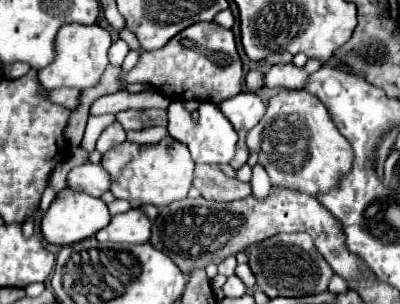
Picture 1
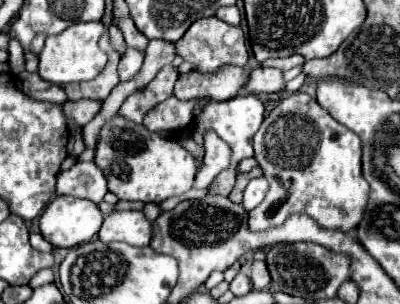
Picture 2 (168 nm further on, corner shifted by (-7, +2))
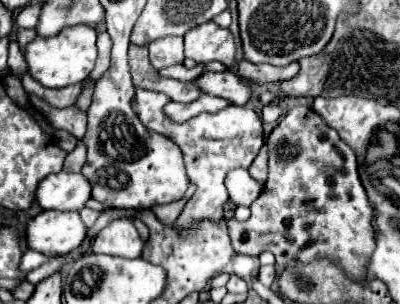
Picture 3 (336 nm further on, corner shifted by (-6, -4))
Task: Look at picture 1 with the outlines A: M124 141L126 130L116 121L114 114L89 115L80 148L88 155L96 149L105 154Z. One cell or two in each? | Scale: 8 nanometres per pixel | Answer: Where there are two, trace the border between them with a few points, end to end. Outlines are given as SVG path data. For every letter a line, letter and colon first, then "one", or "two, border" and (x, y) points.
A: two, border (115, 122), (112, 122), (100, 133), (95, 142), (96, 148)

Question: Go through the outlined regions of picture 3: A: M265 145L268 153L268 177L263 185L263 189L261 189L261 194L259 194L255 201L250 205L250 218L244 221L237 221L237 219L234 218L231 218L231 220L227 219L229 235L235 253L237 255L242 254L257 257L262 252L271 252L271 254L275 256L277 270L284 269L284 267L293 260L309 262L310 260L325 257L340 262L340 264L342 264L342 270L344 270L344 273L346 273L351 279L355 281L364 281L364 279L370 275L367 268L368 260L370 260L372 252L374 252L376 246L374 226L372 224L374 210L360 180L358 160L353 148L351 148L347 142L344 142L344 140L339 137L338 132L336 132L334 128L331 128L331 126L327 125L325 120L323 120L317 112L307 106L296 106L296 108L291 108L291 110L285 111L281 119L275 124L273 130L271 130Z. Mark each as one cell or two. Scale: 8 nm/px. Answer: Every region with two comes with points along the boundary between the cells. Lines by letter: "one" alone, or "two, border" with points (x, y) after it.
A: one

